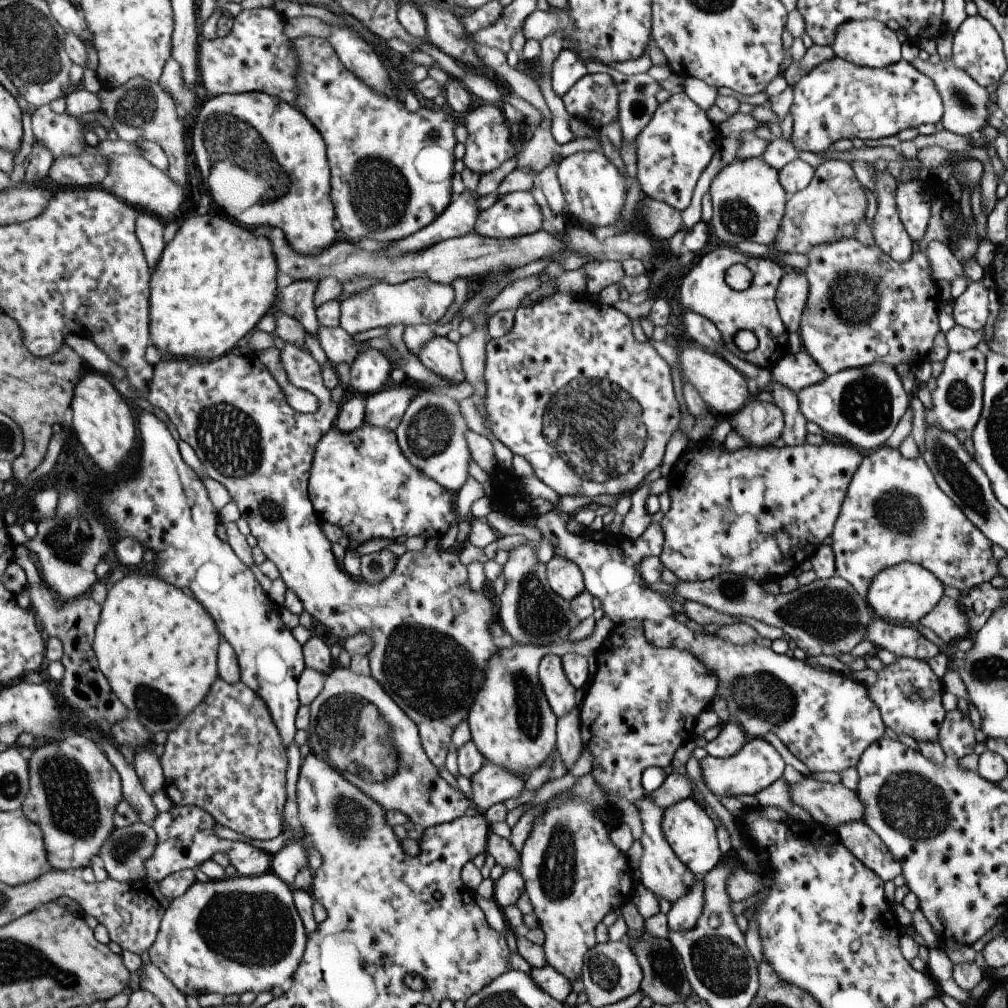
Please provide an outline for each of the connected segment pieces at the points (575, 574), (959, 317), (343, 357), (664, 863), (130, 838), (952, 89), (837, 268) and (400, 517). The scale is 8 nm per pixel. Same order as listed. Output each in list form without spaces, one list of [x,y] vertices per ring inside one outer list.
[[[553,556],[544,565],[550,589],[562,599],[570,601],[584,589],[582,574],[571,561]]]
[[[981,280],[971,281],[964,291],[951,300],[952,318],[955,325],[981,331],[987,320],[987,292]]]
[[[318,324],[317,338],[328,363],[335,368],[339,362],[351,364],[362,349],[371,349],[366,342],[360,343],[353,340],[341,327],[321,327]]]
[[[648,794],[635,802],[636,809],[642,824],[642,835],[638,838],[642,848],[642,855],[639,860],[639,882],[655,896],[664,898],[672,905],[678,901],[696,882],[695,876],[676,856],[667,844],[662,830],[660,829],[663,808],[655,806],[648,798]]]
[[[141,821],[126,827],[115,827],[109,840],[102,846],[99,857],[103,859],[105,868],[111,879],[121,882],[147,880],[145,861],[153,856],[158,843],[158,836],[153,827],[143,824]]]
[[[918,57],[910,60],[911,66],[930,78],[938,90],[942,102],[942,115],[940,121],[943,128],[956,135],[969,135],[976,133],[982,126],[985,126],[985,119],[991,115],[987,112],[985,105],[987,101],[993,101],[990,94],[985,91],[985,87],[979,86],[966,72],[959,70],[950,60],[948,62],[939,61],[938,64],[931,64]]]
[[[851,238],[839,239],[832,243],[811,247],[806,252],[806,256],[809,265],[804,268],[804,275],[808,282],[808,295],[806,305],[800,316],[800,325],[797,333],[799,338],[801,338],[801,349],[815,361],[815,364],[823,371],[825,377],[845,369],[856,369],[872,365],[873,363],[883,363],[891,368],[895,368],[897,364],[907,364],[912,369],[914,366],[919,366],[921,362],[927,361],[927,352],[931,348],[933,337],[939,331],[937,326],[937,304],[940,300],[937,295],[937,285],[931,276],[924,251],[919,249],[916,252],[913,251],[905,262],[898,263],[891,260],[884,252],[881,252],[877,245],[863,246],[855,238]]]
[[[367,423],[350,433],[342,433],[333,427],[319,439],[308,478],[307,498],[321,521],[337,526],[348,538],[350,545],[344,550],[342,569],[357,580],[360,580],[360,554],[354,549],[360,544],[379,538],[401,541],[409,536],[421,536],[425,540],[442,537],[455,520],[454,494],[407,462],[393,431]]]

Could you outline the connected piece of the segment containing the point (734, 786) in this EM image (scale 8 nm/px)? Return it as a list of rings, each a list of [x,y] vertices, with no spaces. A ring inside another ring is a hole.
[[[752,737],[747,738],[745,744],[733,756],[719,758],[706,755],[698,760],[698,765],[707,790],[716,798],[721,798],[743,796],[743,794],[756,795],[781,778],[784,762],[774,746],[762,738]]]

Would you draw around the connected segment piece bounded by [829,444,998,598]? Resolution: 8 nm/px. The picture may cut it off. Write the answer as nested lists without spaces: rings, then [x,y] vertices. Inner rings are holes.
[[[882,445],[864,456],[853,473],[838,510],[831,534],[835,575],[848,582],[865,598],[875,574],[900,562],[910,562],[928,570],[943,586],[969,590],[989,582],[998,574],[997,561],[991,555],[990,540],[963,514],[963,511],[936,485],[921,456],[906,459],[898,449]]]

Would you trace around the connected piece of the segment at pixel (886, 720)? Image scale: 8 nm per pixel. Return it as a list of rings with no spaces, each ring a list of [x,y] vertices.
[[[896,657],[897,662],[876,672],[876,681],[867,689],[869,698],[879,709],[884,726],[896,734],[907,734],[917,743],[937,743],[940,724],[946,713],[941,707],[943,688],[926,661]]]

